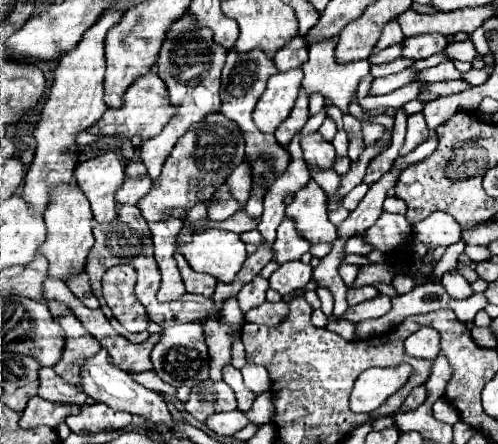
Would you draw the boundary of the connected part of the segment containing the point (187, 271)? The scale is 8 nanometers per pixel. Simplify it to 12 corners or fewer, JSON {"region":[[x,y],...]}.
{"region":[[176,247],[174,257],[188,293],[210,297],[216,279],[196,273]]}

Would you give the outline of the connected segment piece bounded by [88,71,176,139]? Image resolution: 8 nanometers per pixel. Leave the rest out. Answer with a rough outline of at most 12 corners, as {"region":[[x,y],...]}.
{"region":[[150,71],[108,109],[92,135],[156,137],[176,113]]}

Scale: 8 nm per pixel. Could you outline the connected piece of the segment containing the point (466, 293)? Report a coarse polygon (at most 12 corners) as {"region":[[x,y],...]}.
{"region":[[446,271],[440,283],[452,299],[474,295],[470,283],[458,273]]}

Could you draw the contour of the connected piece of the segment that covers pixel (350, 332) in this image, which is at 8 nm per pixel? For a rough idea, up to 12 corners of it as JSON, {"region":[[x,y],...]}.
{"region":[[330,321],[326,329],[344,339],[356,339],[354,323]]}

